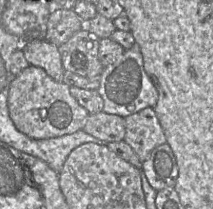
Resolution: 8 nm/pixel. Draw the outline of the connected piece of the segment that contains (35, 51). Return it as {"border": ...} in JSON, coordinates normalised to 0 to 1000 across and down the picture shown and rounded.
{"border":[[[160,187],[103,206],[94,239],[141,311],[197,325],[249,383],[291,392],[305,335],[272,225],[211,187]]]}

